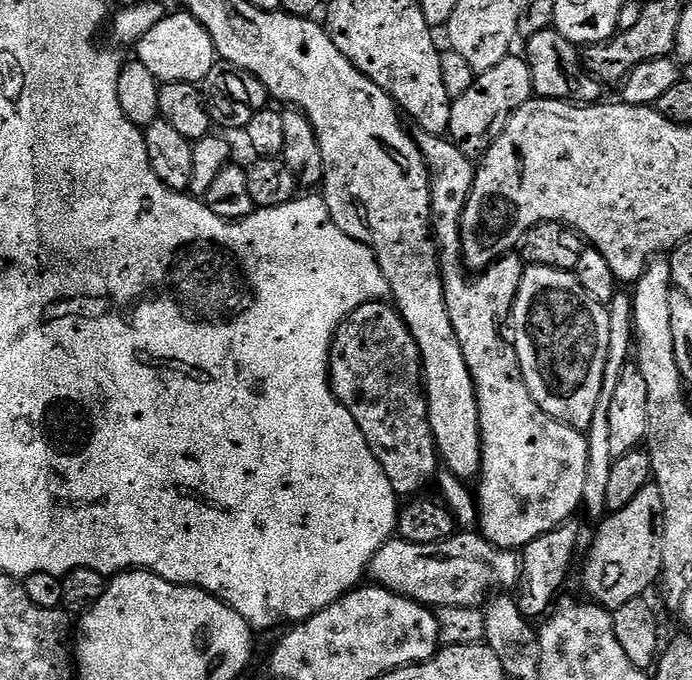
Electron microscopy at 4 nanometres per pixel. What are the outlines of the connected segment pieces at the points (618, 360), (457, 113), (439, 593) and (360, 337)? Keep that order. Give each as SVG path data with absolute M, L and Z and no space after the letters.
M617 291L612 303L607 305L610 318L610 350L606 362L606 374L602 378L604 395L598 398L598 406L594 406L594 418L586 429L590 462L586 466L586 490L584 491L583 507L595 518L600 518L606 512L606 490L610 479L610 470L614 457L610 454L610 396L618 387L625 368L629 367L630 357L634 352L634 329L632 326L632 297L627 291Z
M510 54L502 62L498 62L498 66L490 66L490 70L479 73L474 86L470 86L470 90L466 90L466 94L453 99L450 110L450 126L446 135L454 146L458 146L458 150L462 150L462 154L473 158L483 156L490 150L490 146L496 141L498 134L502 134L502 130L506 130L506 122L510 122L514 110L518 110L527 100L533 99L530 66L523 55L520 55L521 57L516 55Z
M460 530L448 537L447 540L439 540L438 542L430 542L423 544L422 542L410 542L409 540L401 540L393 538L383 544L378 550L378 554L374 554L374 558L368 564L367 575L372 576L371 583L377 588L385 588L394 594L406 597L407 600L413 600L425 606L431 606L433 609L439 610L446 607L468 607L479 609L497 590L512 590L520 583L520 558L515 551L506 548L496 548L484 536L481 536L476 530Z
M383 299L371 300L369 304L358 306L336 328L332 339L332 349L328 355L328 382L337 402L346 406L358 422L358 430L366 438L366 446L378 458L378 466L386 470L390 486L394 486L397 497L412 498L428 483L437 479L438 453L436 439L428 421L428 398L422 379L420 347L414 342L414 334L406 326L404 317L391 303Z

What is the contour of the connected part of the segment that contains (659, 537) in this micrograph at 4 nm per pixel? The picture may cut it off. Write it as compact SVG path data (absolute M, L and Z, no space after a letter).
M650 482L642 486L636 495L622 510L605 515L599 521L600 529L592 540L592 549L588 552L588 561L584 564L584 588L591 599L600 607L614 610L618 606L626 606L626 602L641 599L652 588L652 583L661 579L663 570L663 506L661 491Z

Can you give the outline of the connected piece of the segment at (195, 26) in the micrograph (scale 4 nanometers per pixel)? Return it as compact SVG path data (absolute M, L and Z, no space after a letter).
M187 12L169 13L162 22L136 45L137 61L146 66L150 74L161 83L186 82L201 83L217 61L216 48L213 39L205 28Z

